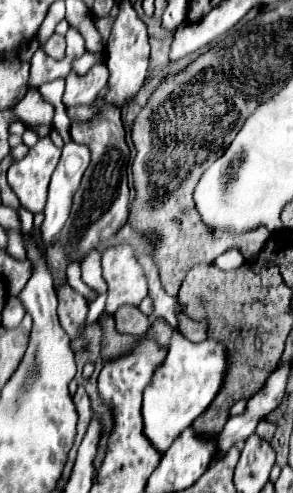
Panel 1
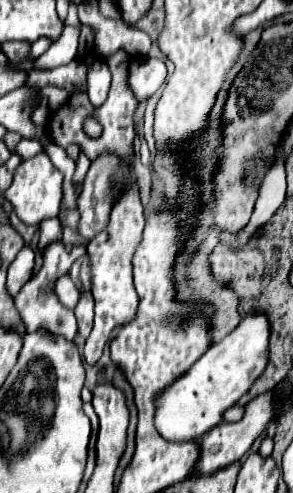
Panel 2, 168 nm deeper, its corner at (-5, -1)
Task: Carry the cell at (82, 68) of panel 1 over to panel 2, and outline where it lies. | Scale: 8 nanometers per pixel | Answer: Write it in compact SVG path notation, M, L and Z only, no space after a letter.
M75 58L73 62L53 68L53 70L31 70L27 84L35 84L35 86L53 84L53 86L61 86L73 94L73 92L87 90L83 86L85 80L87 80L87 64L79 58Z

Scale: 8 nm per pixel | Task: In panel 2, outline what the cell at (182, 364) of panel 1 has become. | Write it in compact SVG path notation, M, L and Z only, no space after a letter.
M263 314L247 316L221 342L211 346L183 376L163 388L155 398L155 428L169 442L201 436L217 426L223 412L231 408L263 374L267 366L269 324Z

